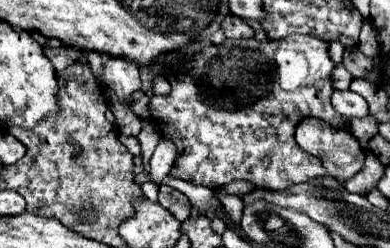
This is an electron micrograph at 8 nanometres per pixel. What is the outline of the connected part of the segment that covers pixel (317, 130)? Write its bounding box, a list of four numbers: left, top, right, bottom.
[296,118,364,182]

